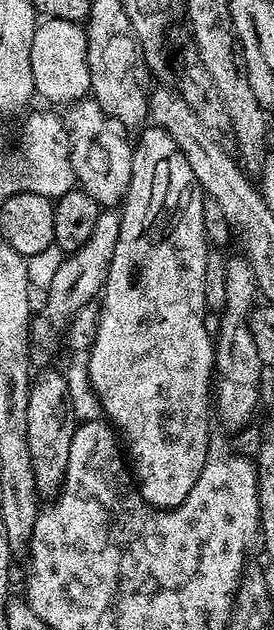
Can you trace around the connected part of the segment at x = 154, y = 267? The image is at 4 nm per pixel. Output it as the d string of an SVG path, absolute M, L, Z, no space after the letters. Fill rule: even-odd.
M152 124L141 129L139 134L140 142L138 138L132 152L132 175L130 176L130 188L126 199L128 214L127 210L121 213L122 228L118 236L118 248L114 248L114 260L110 260L110 272L108 273L108 279L104 282L102 297L98 302L96 339L92 349L89 350L89 376L92 381L93 392L97 394L102 406L103 417L115 427L123 445L126 447L126 454L130 459L130 470L134 475L134 481L140 495L151 506L156 506L160 510L173 510L175 506L182 504L182 500L186 500L186 496L190 496L190 488L194 488L194 480L198 480L198 476L202 476L202 468L208 459L208 444L210 441L210 433L208 434L208 398L210 402L210 391L214 386L214 338L213 335L206 332L203 319L207 308L205 295L206 260L210 251L210 243L204 237L204 225L202 224L202 208L206 195L200 189L194 172L190 172L190 164L186 164L186 156L182 156L178 144L167 131Z

